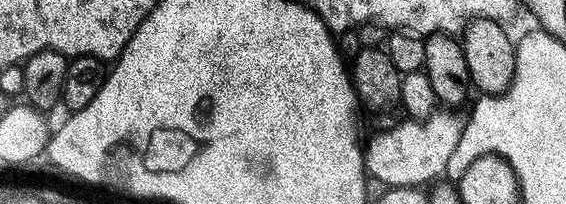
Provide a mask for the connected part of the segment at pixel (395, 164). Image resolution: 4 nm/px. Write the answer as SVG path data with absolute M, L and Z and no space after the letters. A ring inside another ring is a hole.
M437 109L423 119L404 121L391 130L376 134L364 145L367 174L385 181L390 188L422 187L441 178L448 170L451 153L458 147L465 118L452 109Z

